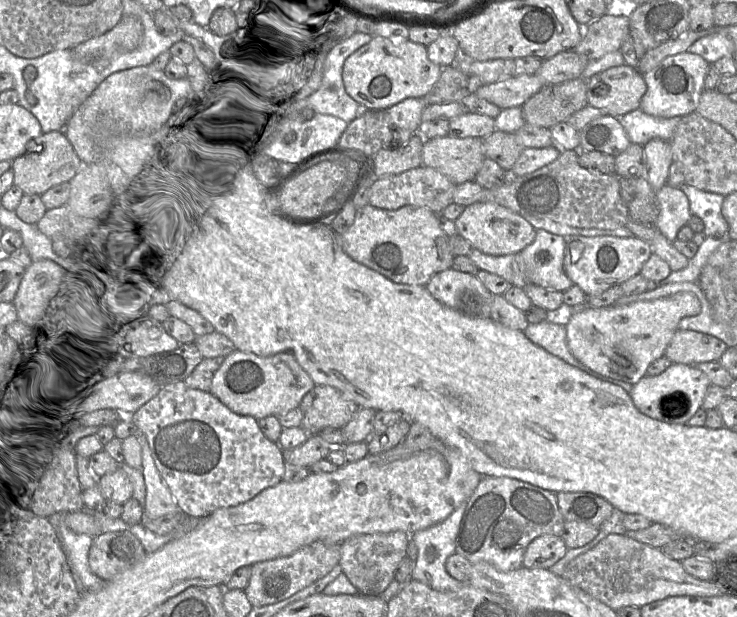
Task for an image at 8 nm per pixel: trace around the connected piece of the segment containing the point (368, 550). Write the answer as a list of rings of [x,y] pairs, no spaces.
[[[404,531],[353,535],[341,543],[339,564],[342,573],[346,574],[361,595],[380,596],[395,580],[395,570],[407,556],[409,541],[410,534]]]

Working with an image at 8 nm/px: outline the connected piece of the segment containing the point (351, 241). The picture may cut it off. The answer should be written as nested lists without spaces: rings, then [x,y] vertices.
[[[368,203],[356,211],[354,223],[340,236],[340,242],[344,252],[354,261],[379,272],[391,281],[425,286],[435,274],[452,265],[454,255],[449,249],[448,238],[440,226],[439,214],[428,208],[407,205],[396,210],[387,210]]]

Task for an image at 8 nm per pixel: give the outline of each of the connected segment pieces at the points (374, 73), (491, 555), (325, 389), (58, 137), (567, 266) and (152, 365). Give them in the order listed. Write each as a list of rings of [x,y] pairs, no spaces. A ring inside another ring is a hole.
[[[374,36],[345,61],[342,79],[347,94],[367,110],[389,108],[406,98],[423,98],[440,77],[443,68],[431,62],[427,47],[406,40],[393,42]]]
[[[483,476],[467,502],[456,538],[456,552],[472,564],[485,561],[501,571],[516,570],[523,566],[525,551],[535,538],[546,534],[562,536],[564,523],[553,491],[515,478]]]
[[[316,385],[302,399],[301,427],[310,435],[326,428],[343,428],[356,414],[359,405],[339,389],[328,385]]]
[[[63,131],[43,133],[34,140],[43,145],[43,150],[29,152],[27,149],[27,152],[13,160],[11,169],[14,172],[14,185],[27,195],[42,195],[54,186],[70,182],[81,168],[82,162]]]
[[[570,236],[566,238],[563,269],[586,296],[597,296],[640,273],[651,254],[650,243],[637,237]]]
[[[194,342],[180,344],[173,351],[135,360],[139,362],[136,372],[149,377],[163,388],[168,384],[184,382],[202,360],[203,357]]]

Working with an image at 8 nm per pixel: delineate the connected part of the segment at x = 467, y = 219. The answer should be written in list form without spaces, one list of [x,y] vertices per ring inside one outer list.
[[[475,202],[466,206],[454,220],[457,233],[477,250],[489,255],[516,254],[533,242],[536,229],[521,215],[493,202]]]

